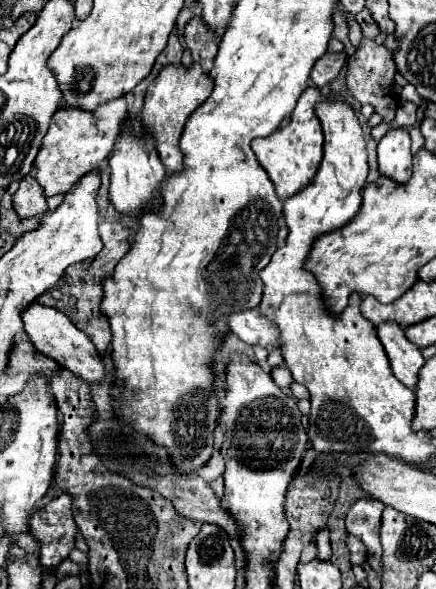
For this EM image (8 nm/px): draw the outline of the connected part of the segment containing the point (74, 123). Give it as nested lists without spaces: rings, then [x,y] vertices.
[[[116,98],[98,106],[94,112],[82,108],[60,108],[50,122],[50,128],[42,140],[42,148],[36,156],[36,180],[44,188],[46,196],[68,192],[84,174],[98,170],[100,162],[108,160],[114,142],[120,136],[120,128],[128,118],[126,98]]]

